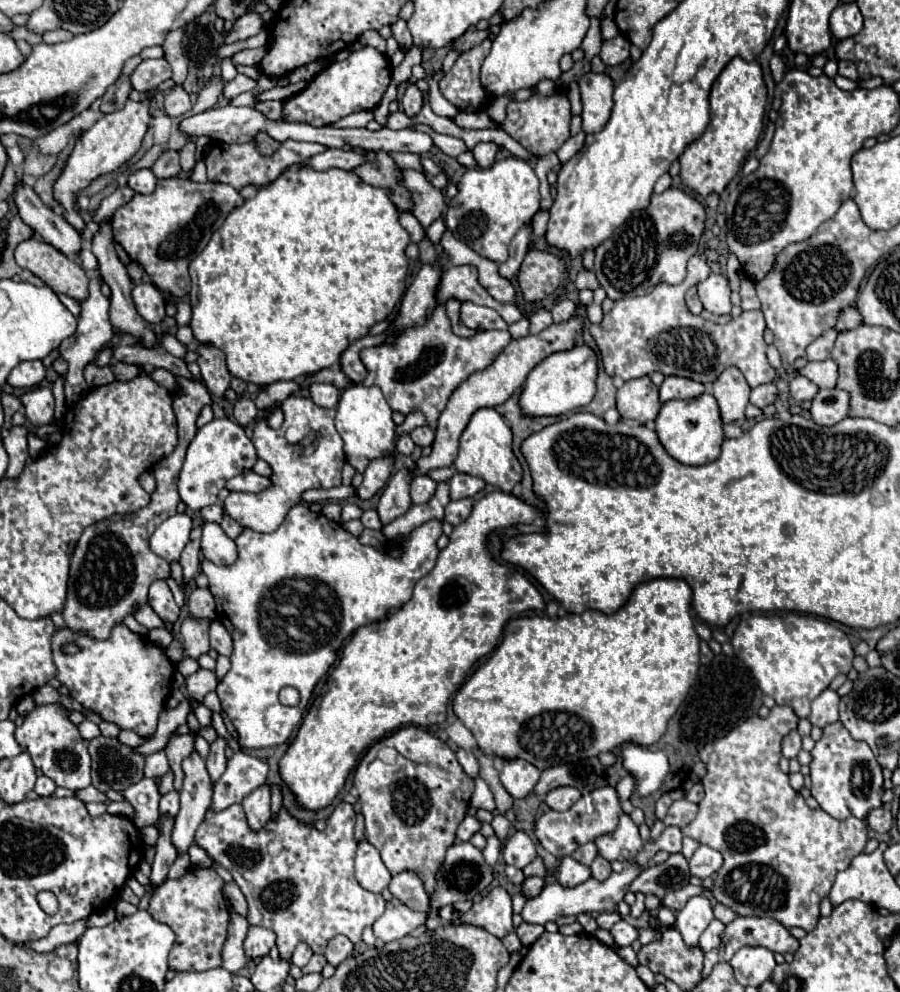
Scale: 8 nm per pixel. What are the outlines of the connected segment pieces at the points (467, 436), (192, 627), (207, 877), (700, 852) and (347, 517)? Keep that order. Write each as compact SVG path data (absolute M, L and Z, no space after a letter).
M479 409L459 439L459 455L455 459L455 469L459 473L481 477L485 483L511 493L515 483L521 481L521 463L511 451L511 429L505 419L495 409Z
M191 615L183 621L179 635L183 639L187 657L199 659L199 655L209 651L209 625L211 623L213 621L209 621L209 619L195 619Z
M215 867L189 869L181 879L167 879L155 891L149 903L149 913L155 921L165 923L175 933L175 943L169 953L169 969L173 971L207 971L221 967L221 949L227 939L229 909L223 899L225 881L217 875Z
M699 845L693 857L689 859L689 873L693 877L705 879L705 877L711 877L715 871L719 871L721 865L723 865L723 857L719 855L719 851L707 845Z
M345 503L345 505L343 505L343 513L341 513L341 521L347 523L347 521L351 521L351 519L359 519L361 513L363 513L361 507L357 507L357 505L353 505L353 503Z

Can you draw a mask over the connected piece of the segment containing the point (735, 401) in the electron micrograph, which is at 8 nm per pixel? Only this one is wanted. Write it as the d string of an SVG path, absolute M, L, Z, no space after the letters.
M729 367L719 375L719 379L711 387L713 397L719 403L721 421L745 421L745 407L749 403L749 385L743 379L743 373L735 367Z

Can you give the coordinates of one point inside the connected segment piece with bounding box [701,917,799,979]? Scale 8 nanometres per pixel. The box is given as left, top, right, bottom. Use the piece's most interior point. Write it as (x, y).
(743, 931)

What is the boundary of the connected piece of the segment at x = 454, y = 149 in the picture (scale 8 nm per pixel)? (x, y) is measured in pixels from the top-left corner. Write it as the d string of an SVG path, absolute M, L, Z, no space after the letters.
M415 125L413 129L419 129L419 131L429 133L429 135L433 137L435 145L437 145L445 155L449 155L449 157L457 157L457 155L469 151L467 145L465 145L461 139L457 139L457 137L449 137L449 135L441 135L441 133L435 133L435 131L431 131L427 125Z

